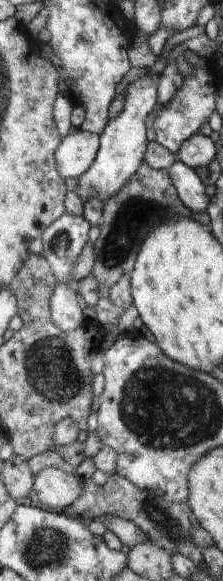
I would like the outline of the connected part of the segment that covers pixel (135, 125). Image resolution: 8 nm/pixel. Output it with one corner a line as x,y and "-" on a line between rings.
146,74
129,85
125,94
124,108
121,113
99,134
100,149
96,160
79,179
74,194
83,202
90,199
106,199
117,195
121,188
134,176
139,166
144,162
143,156
147,149
145,120
157,104
157,88
159,74

